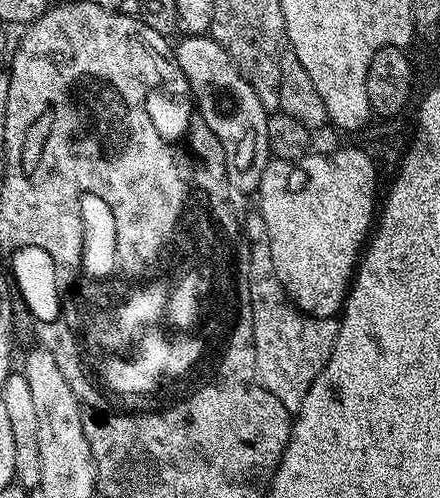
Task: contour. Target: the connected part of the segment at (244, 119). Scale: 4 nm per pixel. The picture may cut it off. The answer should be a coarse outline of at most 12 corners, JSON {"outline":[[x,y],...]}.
{"outline":[[209,34],[174,57],[220,142],[235,193],[272,163],[268,109]]}

